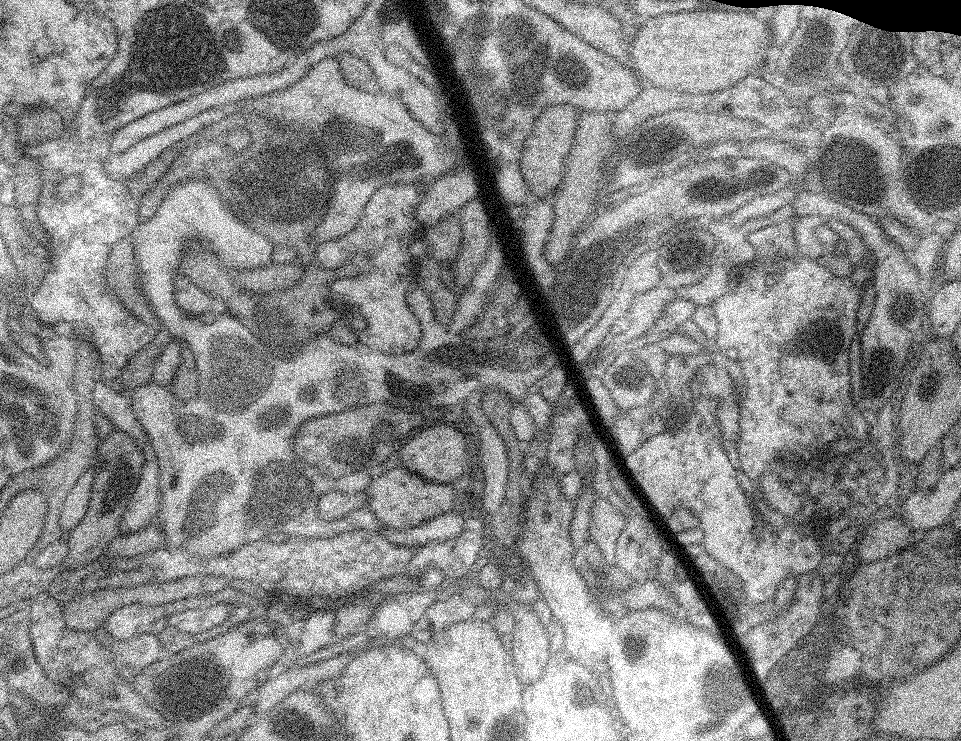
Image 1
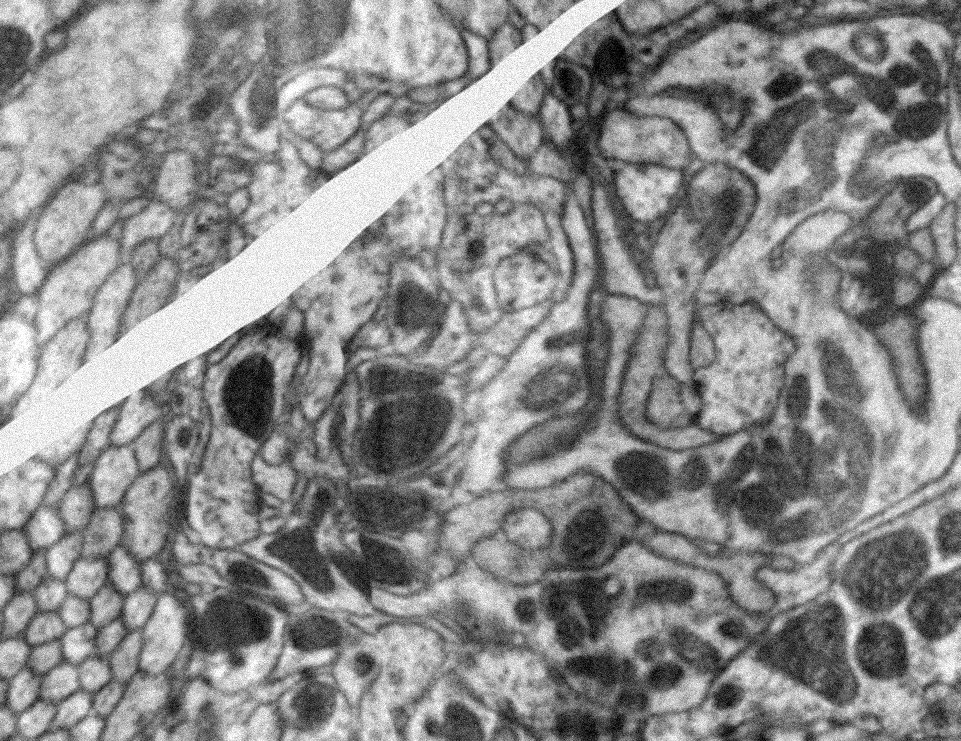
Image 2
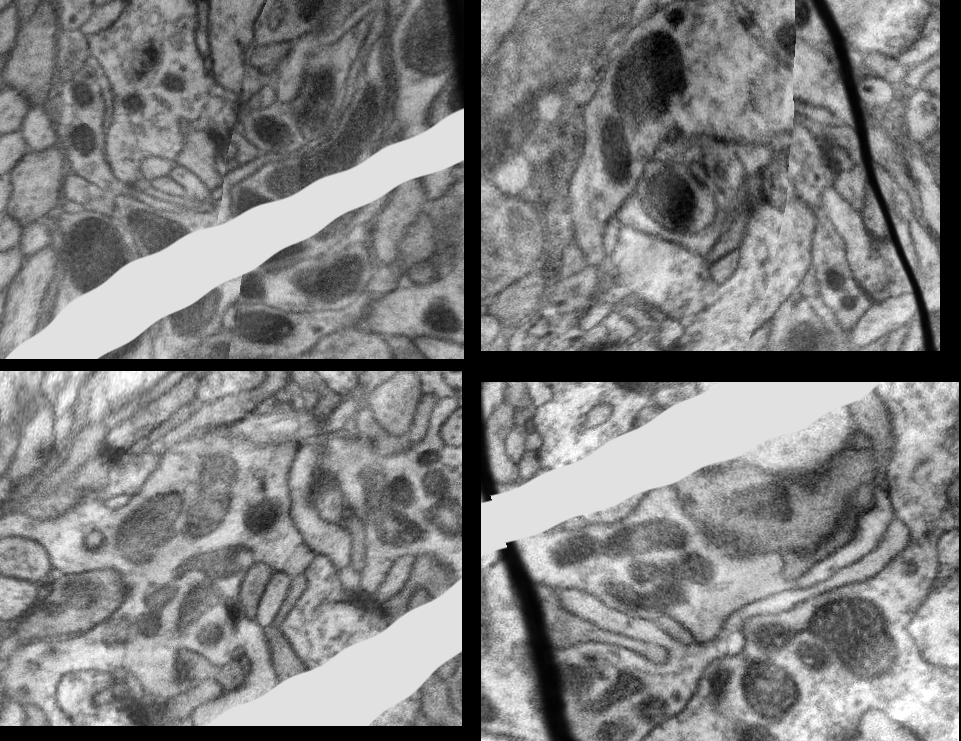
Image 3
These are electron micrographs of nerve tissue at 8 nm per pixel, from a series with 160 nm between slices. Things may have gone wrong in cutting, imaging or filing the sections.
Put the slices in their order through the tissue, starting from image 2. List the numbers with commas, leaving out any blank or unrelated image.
2, 3, 1

